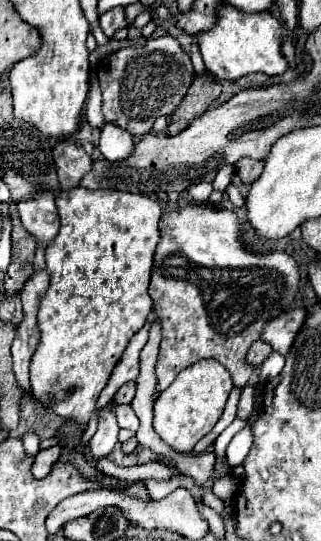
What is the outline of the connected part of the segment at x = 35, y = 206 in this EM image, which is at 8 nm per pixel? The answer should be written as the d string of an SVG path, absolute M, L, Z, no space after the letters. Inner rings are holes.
M38 194L38 198L30 198L30 200L22 202L18 206L18 216L20 216L20 222L22 222L24 230L30 236L34 236L36 244L42 246L42 248L48 248L52 238L60 230L60 218L58 218L58 212L56 212L56 206L54 206L54 194Z

